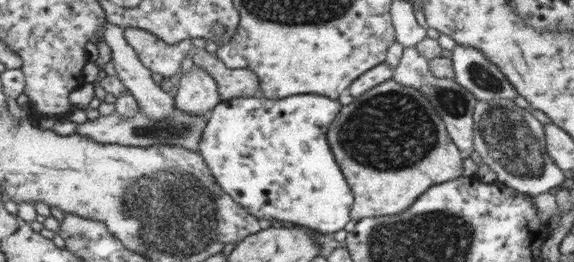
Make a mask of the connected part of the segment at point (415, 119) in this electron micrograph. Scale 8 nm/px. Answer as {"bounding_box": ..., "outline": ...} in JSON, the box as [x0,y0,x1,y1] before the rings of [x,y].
{"bounding_box":[328,80,462,222],"outline":[[[386,80],[341,106],[340,117],[335,118],[336,125],[332,125],[332,133],[328,133],[328,141],[332,141],[331,152],[336,153],[335,160],[340,161],[339,168],[354,194],[350,216],[356,222],[369,217],[395,216],[408,209],[428,187],[462,175],[461,151],[451,141],[435,106],[420,90]]]}

